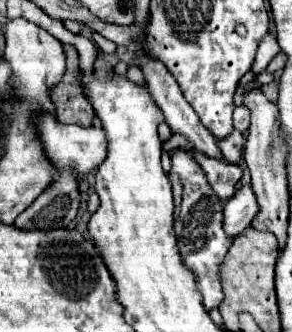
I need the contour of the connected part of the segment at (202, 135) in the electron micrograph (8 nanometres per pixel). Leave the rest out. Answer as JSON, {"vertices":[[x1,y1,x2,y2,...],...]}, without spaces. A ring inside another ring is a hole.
{"vertices":[[144,57,144,61,142,61,142,73,144,73,146,81,148,81,148,89,150,89,152,99,156,101,156,105,160,107,160,111,162,111,164,117,166,117,168,127,170,127,174,133,186,135,186,137,190,139,190,147,194,147,194,149,206,153,208,157,222,159,222,153,220,153,220,149,218,149,216,139,214,139,214,137,210,135,210,131,200,123,200,119,198,119,198,115,194,113,194,109,192,109,192,107,188,105,188,101,182,97,182,93,180,93,180,89,178,89,178,83,176,83,176,79,168,73,168,69,162,67,162,63,158,63,158,61,150,59,150,57]]}

